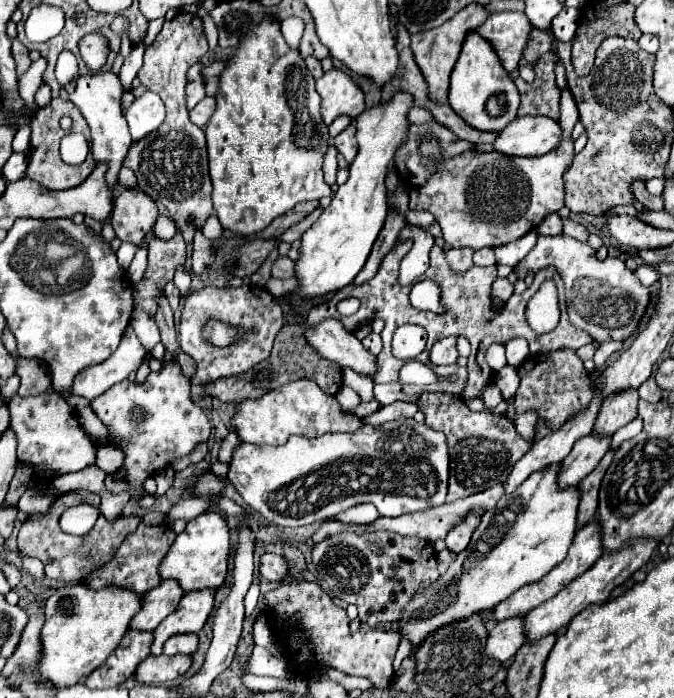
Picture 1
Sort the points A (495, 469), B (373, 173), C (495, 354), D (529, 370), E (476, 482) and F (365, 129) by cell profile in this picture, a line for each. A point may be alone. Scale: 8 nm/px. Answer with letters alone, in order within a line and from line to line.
A E
B F
C
D

